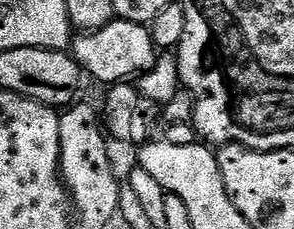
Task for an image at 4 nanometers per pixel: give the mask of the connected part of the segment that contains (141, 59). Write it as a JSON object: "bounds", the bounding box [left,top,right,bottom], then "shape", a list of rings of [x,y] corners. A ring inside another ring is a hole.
{"bounds":[71,20,159,84],"shape":[[[114,20],[102,30],[78,33],[71,43],[71,53],[88,77],[90,74],[95,81],[108,84],[125,84],[136,74],[148,75],[159,62],[159,51],[149,34],[148,25],[140,22]]]}

